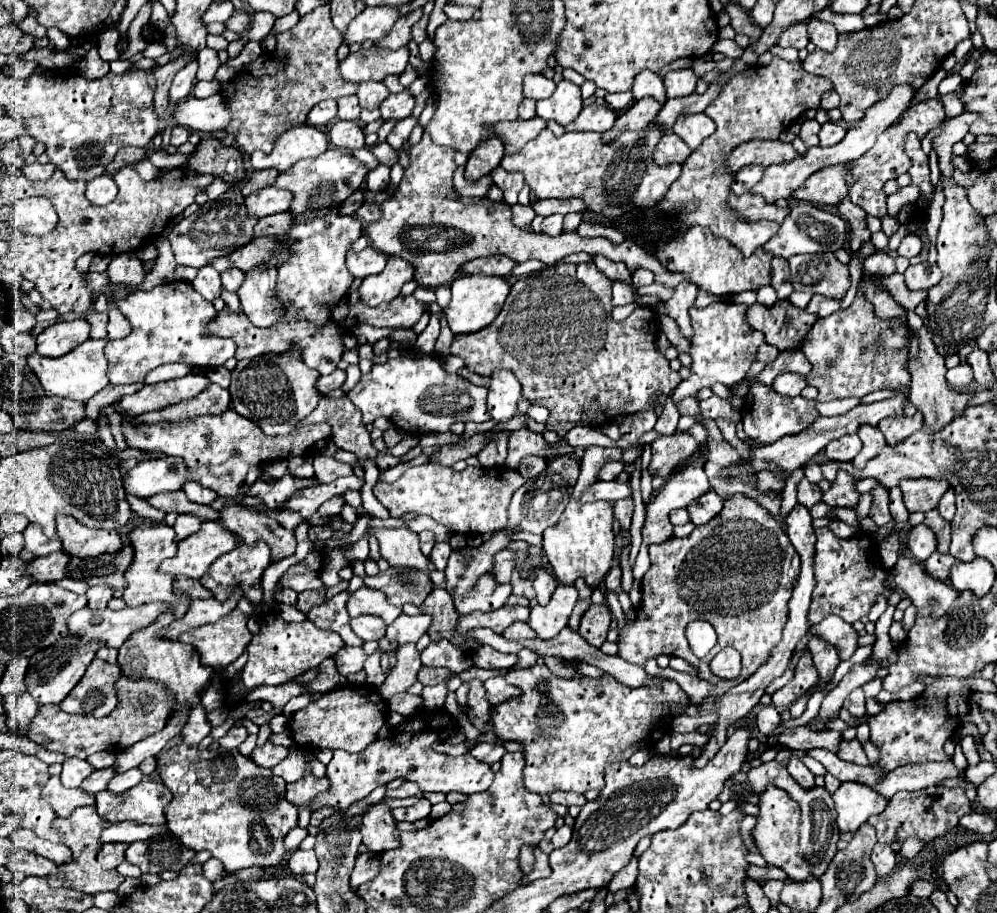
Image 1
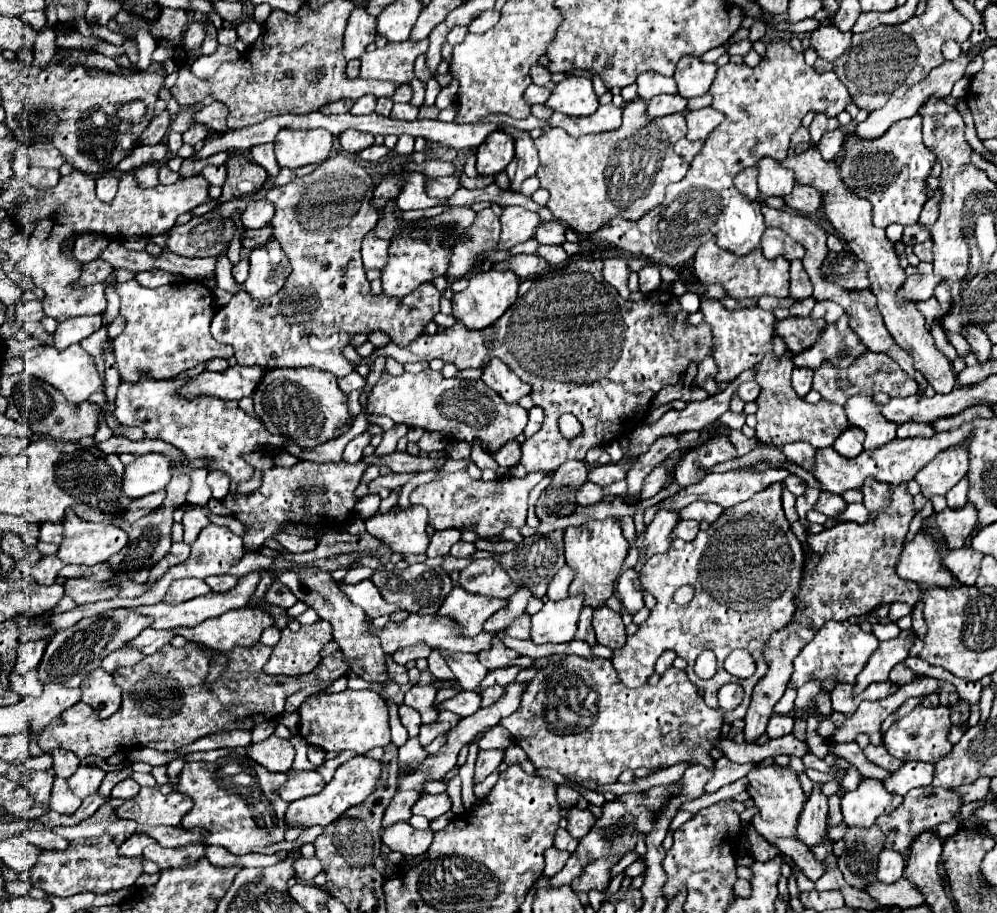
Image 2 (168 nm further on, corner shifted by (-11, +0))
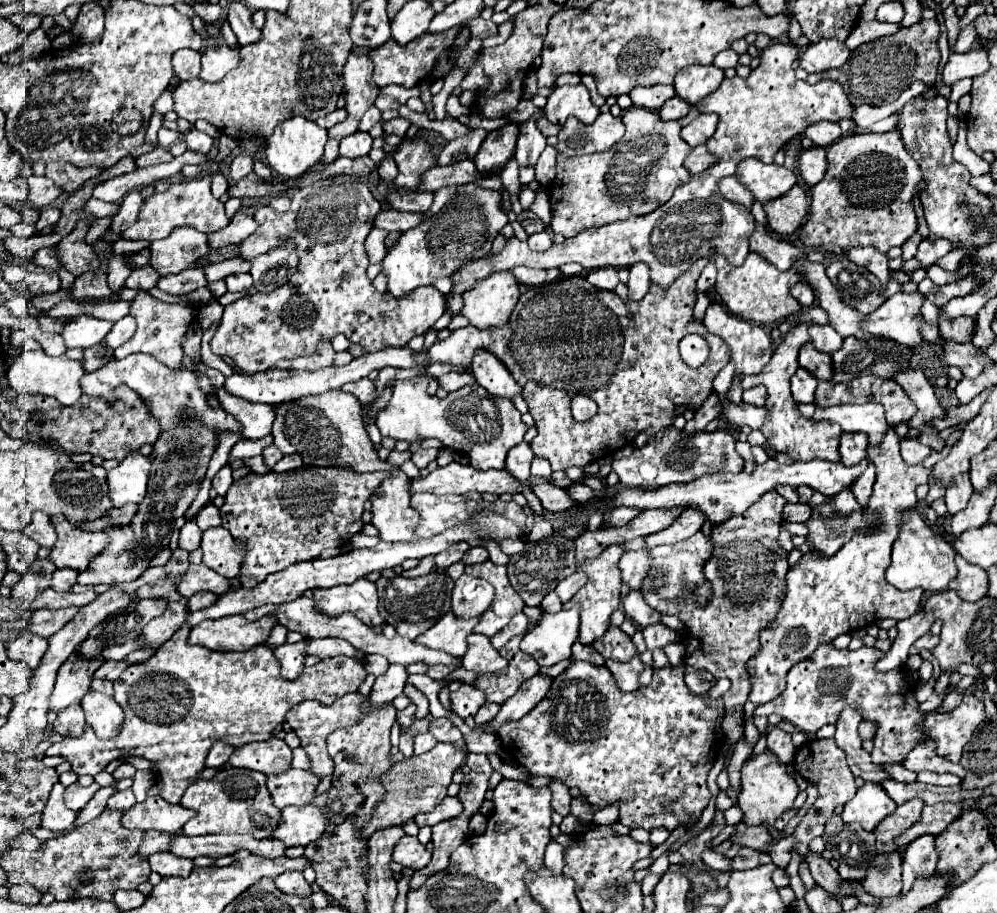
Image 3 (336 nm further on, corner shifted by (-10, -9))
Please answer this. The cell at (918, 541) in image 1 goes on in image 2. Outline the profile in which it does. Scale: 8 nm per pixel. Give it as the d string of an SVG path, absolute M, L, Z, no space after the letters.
M968 501L962 509L956 509L956 511L946 507L942 513L936 515L936 523L948 549L960 549L964 545L964 539L976 527L978 513L976 513L976 507Z

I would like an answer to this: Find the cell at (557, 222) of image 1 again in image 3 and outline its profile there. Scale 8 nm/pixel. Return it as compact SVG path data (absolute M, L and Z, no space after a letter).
M543 230L543 232L537 232L537 234L529 236L527 244L529 244L529 248L531 248L531 250L545 252L545 250L549 250L549 248L551 248L551 244L553 244L553 242L551 242L551 234L549 234L547 230Z

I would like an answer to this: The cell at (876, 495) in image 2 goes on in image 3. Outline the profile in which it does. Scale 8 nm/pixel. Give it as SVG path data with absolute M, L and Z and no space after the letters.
M869 462L869 468L863 472L863 476L859 476L855 480L855 486L851 486L851 492L855 494L861 506L867 506L871 492L873 492L873 482L875 482L875 466Z

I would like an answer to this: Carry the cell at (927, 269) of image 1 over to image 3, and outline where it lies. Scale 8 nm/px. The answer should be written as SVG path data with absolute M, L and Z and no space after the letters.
M897 292L887 298L875 312L863 322L863 330L875 336L891 338L909 348L923 344L923 334L919 330L923 296L919 292Z

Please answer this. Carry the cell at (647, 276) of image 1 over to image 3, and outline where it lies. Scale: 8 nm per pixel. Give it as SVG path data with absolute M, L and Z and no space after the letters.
M639 262L635 266L631 266L631 276L629 276L629 300L641 300L647 290L651 288L651 278L649 278L649 270L645 266L645 262Z

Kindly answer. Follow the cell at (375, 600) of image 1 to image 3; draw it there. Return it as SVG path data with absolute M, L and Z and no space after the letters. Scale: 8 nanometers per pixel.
M369 580L353 582L351 586L335 586L327 590L315 590L315 608L327 616L353 612L361 622L369 626L383 624L377 610L377 590Z

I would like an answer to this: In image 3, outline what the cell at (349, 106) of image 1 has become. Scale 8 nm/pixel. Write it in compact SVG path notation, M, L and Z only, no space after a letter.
M371 106L371 108L363 114L363 118L361 118L361 122L359 122L359 130L369 132L371 126L373 126L375 122L379 122L379 120L381 120L381 112L379 112L379 108L377 108L377 106Z

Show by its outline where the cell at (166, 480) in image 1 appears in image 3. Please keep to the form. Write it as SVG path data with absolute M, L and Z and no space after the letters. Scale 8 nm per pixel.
M131 452L127 458L107 474L109 498L117 508L129 502L141 502L147 494L151 462L141 452Z

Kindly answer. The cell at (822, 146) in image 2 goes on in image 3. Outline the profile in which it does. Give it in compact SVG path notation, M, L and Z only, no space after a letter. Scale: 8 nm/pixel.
M821 146L803 150L797 158L797 170L807 186L815 186L827 172L827 150Z

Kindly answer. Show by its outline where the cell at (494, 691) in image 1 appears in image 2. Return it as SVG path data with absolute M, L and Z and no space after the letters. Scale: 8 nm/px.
M492 685L492 687L484 689L482 691L482 707L488 707L488 705L496 703L502 695L504 695L504 687L500 687L500 685Z

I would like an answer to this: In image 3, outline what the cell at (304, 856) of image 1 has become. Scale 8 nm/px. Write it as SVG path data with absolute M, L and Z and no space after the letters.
M283 872L281 876L275 878L275 886L285 892L285 894L293 894L293 896L309 896L311 884L303 878L303 872Z

